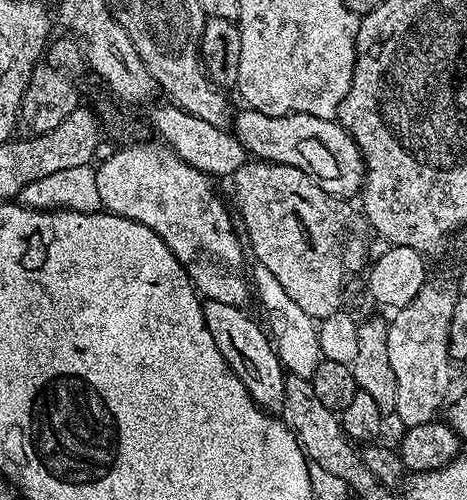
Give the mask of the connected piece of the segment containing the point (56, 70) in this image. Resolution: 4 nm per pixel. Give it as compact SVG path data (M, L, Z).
M61 35L57 42L54 40L48 46L42 60L37 62L29 80L27 91L23 91L23 103L19 107L16 132L21 137L47 135L47 131L59 127L63 119L71 115L82 104L77 94L77 85L73 82L73 72L85 65L85 56L81 53L81 46L69 35Z

